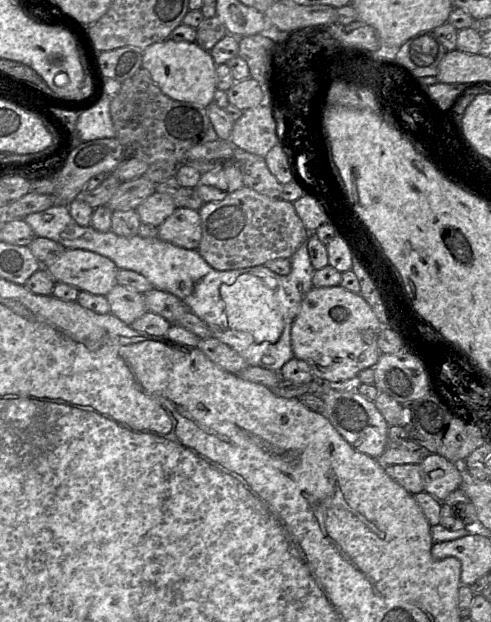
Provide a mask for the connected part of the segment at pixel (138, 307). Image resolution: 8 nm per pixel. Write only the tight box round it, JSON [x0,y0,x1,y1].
[105,285,146,325]

